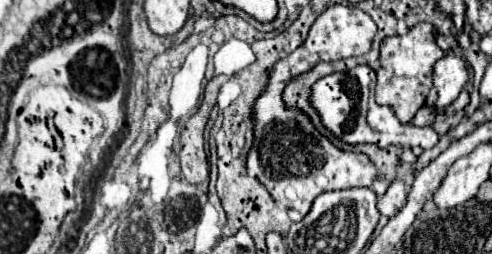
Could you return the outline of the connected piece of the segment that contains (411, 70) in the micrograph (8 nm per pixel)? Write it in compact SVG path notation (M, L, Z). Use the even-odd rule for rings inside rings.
M419 23L411 27L405 35L393 35L385 37L381 43L381 67L377 71L377 103L389 105L397 119L407 125L413 115L425 105L425 99L431 91L431 75L433 65L437 59L441 59L445 53L435 43L435 27L429 23Z

